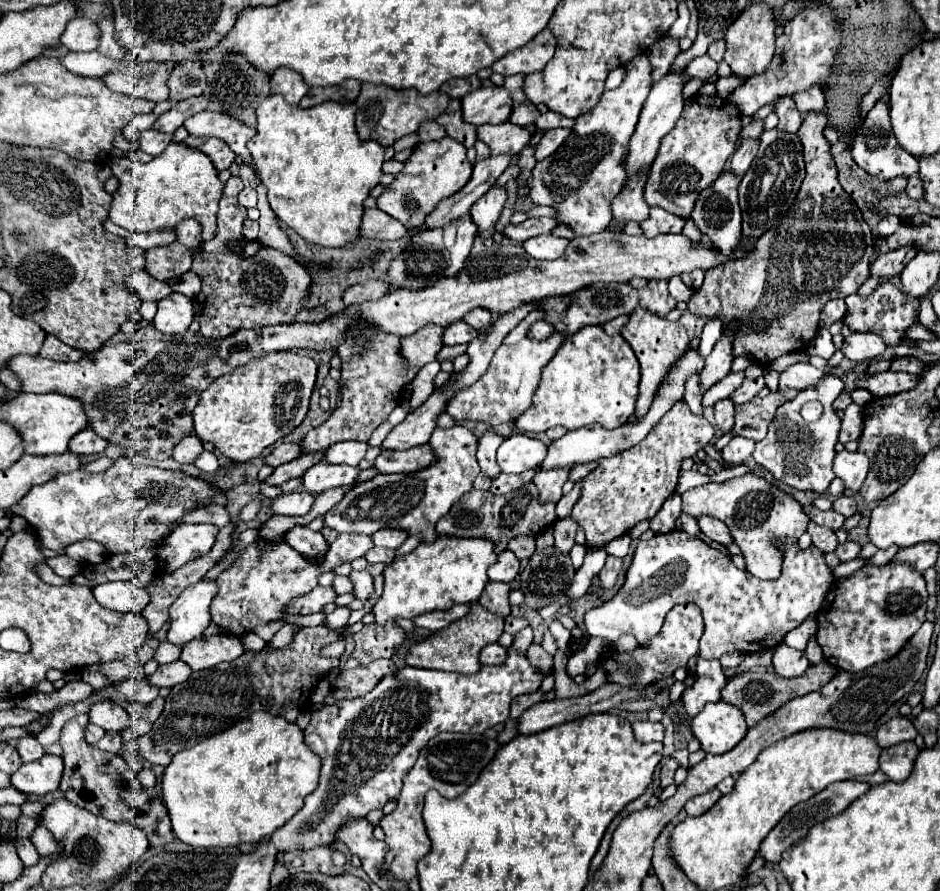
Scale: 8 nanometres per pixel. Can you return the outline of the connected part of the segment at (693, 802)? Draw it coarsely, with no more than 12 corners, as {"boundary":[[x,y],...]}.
{"boundary":[[712,789],[686,803],[686,813],[698,817],[718,799],[720,791]]}

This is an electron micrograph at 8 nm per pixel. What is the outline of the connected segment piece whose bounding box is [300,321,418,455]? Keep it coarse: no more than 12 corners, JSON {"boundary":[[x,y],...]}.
{"boundary":[[354,323],[338,347],[334,413],[302,455],[368,443],[418,369],[400,337]]}

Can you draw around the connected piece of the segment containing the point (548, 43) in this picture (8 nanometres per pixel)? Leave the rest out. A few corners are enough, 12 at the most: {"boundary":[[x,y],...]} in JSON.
{"boundary":[[544,29],[492,65],[500,75],[532,75],[554,55],[556,39]]}

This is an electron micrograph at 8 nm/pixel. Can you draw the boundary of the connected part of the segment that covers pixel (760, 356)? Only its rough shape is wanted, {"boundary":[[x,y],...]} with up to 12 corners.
{"boundary":[[822,113],[806,177],[750,257],[688,301],[738,323],[734,357],[806,351],[870,277],[874,237],[836,179]]}

